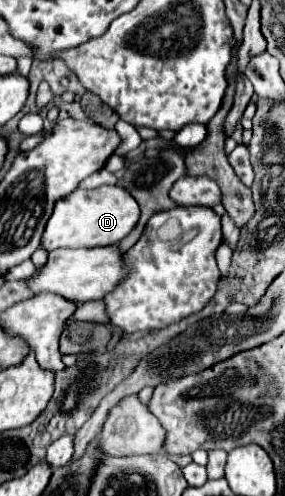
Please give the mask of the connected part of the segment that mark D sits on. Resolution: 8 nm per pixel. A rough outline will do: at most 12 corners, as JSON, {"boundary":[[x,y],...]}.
{"boundary":[[122,186],[60,198],[42,248],[118,244],[140,218]]}

